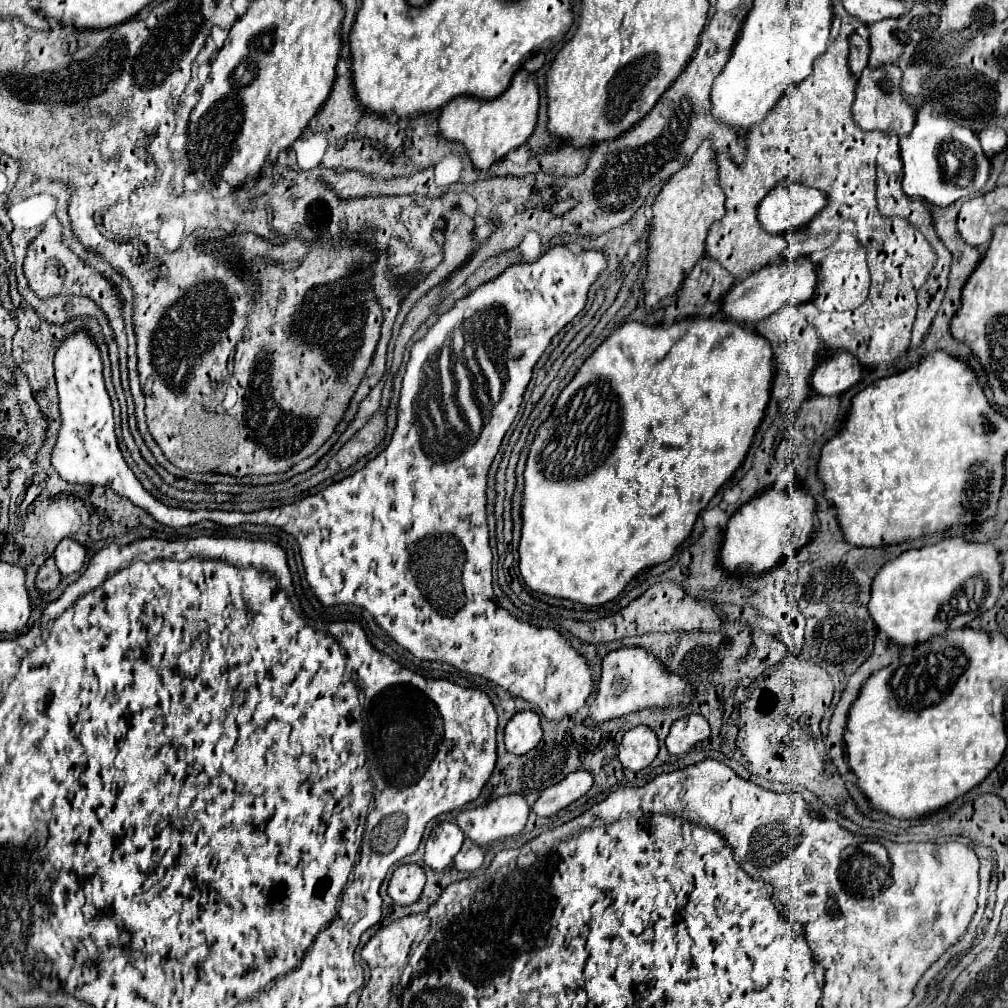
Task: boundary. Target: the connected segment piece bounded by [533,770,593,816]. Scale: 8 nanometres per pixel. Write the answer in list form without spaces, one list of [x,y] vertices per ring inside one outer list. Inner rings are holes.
[[[587,770],[571,772],[567,778],[563,778],[555,786],[547,788],[547,792],[543,792],[539,796],[539,800],[535,802],[533,810],[539,816],[553,816],[559,810],[567,808],[577,798],[581,798],[591,786],[593,786],[591,772],[587,772]]]

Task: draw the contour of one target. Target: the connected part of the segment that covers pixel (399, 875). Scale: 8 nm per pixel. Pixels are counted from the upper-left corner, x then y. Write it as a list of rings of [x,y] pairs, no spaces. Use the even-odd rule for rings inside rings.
[[[403,864],[393,872],[387,892],[397,904],[407,906],[417,900],[423,886],[425,886],[423,868],[419,864]]]

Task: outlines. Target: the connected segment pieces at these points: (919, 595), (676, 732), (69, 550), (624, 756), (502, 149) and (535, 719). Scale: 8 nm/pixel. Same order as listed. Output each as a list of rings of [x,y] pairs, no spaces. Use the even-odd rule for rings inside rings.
[[[945,538],[933,546],[923,546],[919,550],[907,550],[895,560],[887,562],[875,576],[871,586],[871,598],[867,604],[869,616],[875,626],[887,634],[887,638],[897,646],[913,646],[927,642],[931,636],[939,636],[951,628],[963,628],[967,622],[975,620],[979,614],[995,606],[1001,594],[1001,562],[999,552],[991,544],[965,542],[961,538]]]
[[[689,714],[679,718],[665,740],[667,750],[673,756],[687,754],[695,744],[703,742],[709,736],[709,722],[701,714]]]
[[[63,538],[55,548],[55,562],[63,576],[75,574],[85,562],[85,548],[73,538]]]
[[[635,726],[631,728],[619,746],[619,760],[627,770],[643,770],[647,768],[659,752],[657,734],[649,726]]]
[[[519,70],[513,76],[511,86],[495,100],[475,100],[471,96],[459,96],[441,108],[439,134],[449,142],[461,142],[471,156],[477,170],[487,170],[493,162],[501,160],[507,152],[525,144],[533,134],[539,110],[539,90],[533,76]]]
[[[523,710],[515,714],[505,726],[505,746],[511,754],[527,754],[543,738],[541,716],[533,710]]]

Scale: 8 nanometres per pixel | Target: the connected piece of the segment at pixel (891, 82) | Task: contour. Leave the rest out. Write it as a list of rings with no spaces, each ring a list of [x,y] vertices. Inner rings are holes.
[[[881,64],[877,68],[867,66],[861,72],[857,84],[857,98],[853,104],[853,116],[863,130],[881,130],[893,136],[911,132],[915,124],[915,110],[911,108],[907,96],[901,90],[901,74],[903,72],[899,72],[897,64]]]

